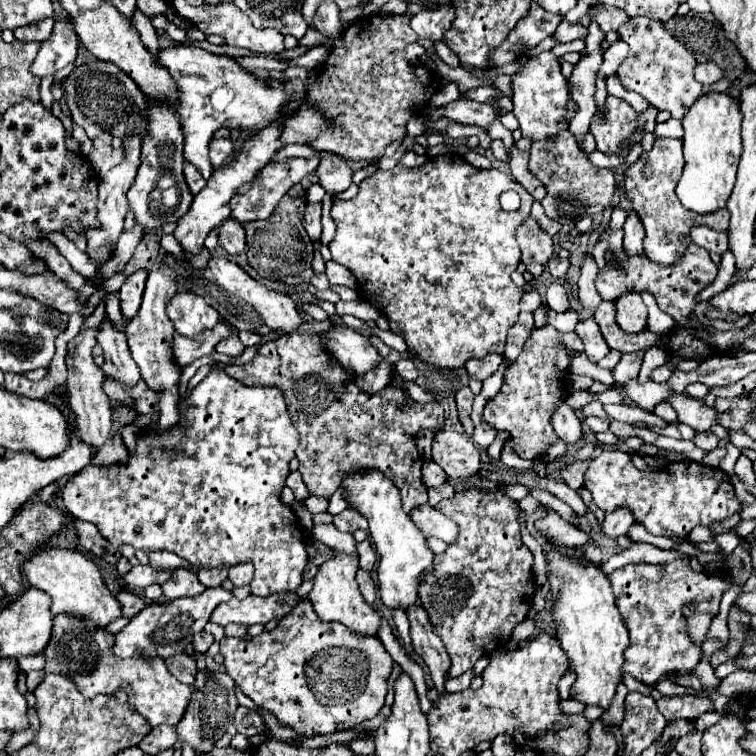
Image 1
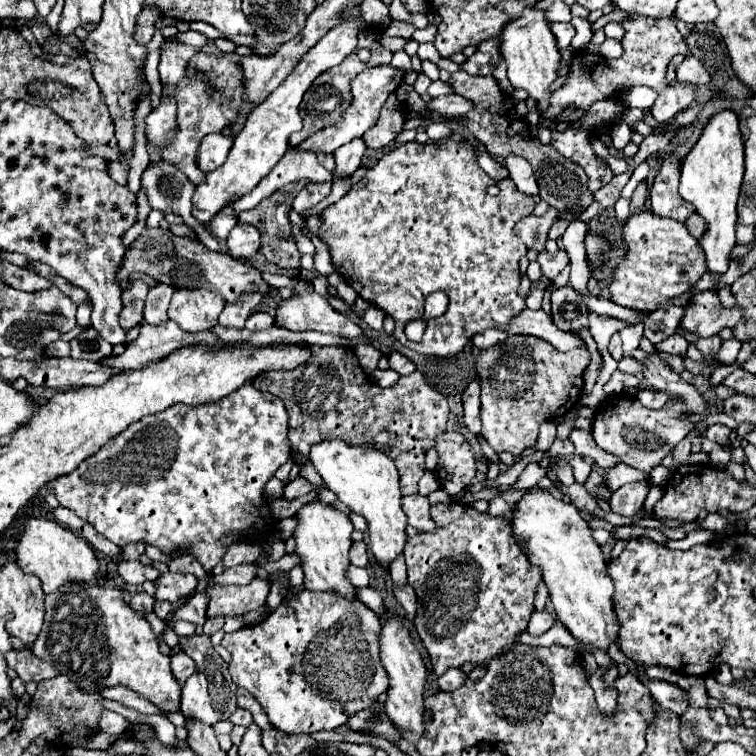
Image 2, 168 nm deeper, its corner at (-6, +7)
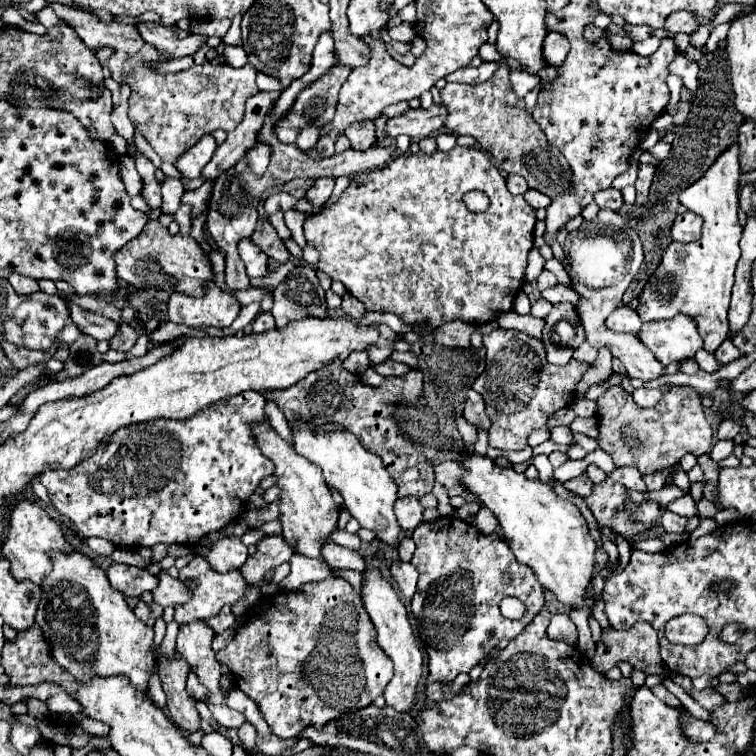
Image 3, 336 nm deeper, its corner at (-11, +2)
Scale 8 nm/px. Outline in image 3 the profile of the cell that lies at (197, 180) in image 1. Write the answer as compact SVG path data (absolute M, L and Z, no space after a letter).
M51 4L51 8L77 32L81 42L91 52L99 48L113 48L113 54L105 66L111 70L111 78L115 82L127 84L131 88L129 120L163 162L175 162L203 134L209 134L217 128L225 132L235 130L243 120L247 98L259 92L255 84L257 70L251 64L245 64L243 68L231 68L229 64L213 66L205 62L191 66L189 70L181 70L179 74L159 74L153 70L153 64L159 64L165 58L155 48L151 48L151 44L143 42L133 24L105 24L93 14L61 4Z

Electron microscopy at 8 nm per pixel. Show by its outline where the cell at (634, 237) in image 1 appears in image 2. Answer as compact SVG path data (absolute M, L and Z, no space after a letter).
M642 181L642 183L636 187L634 195L632 195L632 201L630 201L630 213L636 215L636 213L646 211L646 209L644 209L644 203L646 203L646 183Z

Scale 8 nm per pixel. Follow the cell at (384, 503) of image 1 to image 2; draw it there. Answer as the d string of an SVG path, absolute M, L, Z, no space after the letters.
M330 439L312 447L310 463L322 475L326 487L338 495L338 501L342 501L354 513L364 515L364 519L368 521L370 549L376 557L376 563L386 567L396 557L400 557L408 541L408 521L402 509L402 493L398 485L400 475L392 459L386 453L368 445L348 445L340 439Z

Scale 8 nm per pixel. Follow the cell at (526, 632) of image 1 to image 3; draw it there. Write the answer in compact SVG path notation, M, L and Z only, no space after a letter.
M555 614L551 618L551 624L549 624L549 636L551 640L561 640L561 642L567 642L567 644L575 644L579 634L577 634L577 628L575 624L569 620L567 614Z

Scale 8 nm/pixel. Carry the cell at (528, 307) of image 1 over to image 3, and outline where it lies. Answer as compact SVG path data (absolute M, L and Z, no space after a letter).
M537 300L533 306L531 306L531 316L535 316L535 318L545 318L549 312L551 312L551 302L547 302L547 300Z

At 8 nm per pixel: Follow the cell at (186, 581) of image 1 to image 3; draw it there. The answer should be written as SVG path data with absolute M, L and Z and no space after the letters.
M161 570L157 578L159 584L155 590L151 590L151 594L159 606L179 606L187 602L187 586L179 578L171 578L165 570Z

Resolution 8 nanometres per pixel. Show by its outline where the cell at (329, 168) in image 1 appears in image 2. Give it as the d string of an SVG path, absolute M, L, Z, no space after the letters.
M354 139L348 145L338 147L338 151L334 151L334 159L336 159L334 175L350 177L360 167L364 151L366 151L366 145L362 143L362 139Z

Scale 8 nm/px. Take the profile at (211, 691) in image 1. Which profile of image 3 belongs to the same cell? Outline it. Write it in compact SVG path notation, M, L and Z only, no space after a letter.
M193 620L189 624L179 626L177 636L177 652L189 662L191 672L197 674L199 682L211 692L209 704L225 704L227 698L219 692L219 668L221 664L211 650L211 640L215 632L207 626L205 620Z

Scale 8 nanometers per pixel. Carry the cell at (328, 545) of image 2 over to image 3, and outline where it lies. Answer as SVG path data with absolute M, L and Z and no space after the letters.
M269 422L251 424L251 432L253 432L253 438L255 438L259 450L263 452L263 456L267 456L275 464L273 476L277 476L275 486L281 490L277 500L279 500L279 520L283 524L283 536L287 536L289 542L295 542L297 554L323 560L319 556L319 552L323 548L321 538L329 536L331 530L337 528L339 506L333 502L331 492L329 492L327 484L323 482L319 468L315 464L311 464L307 458L299 456L293 450L293 446L287 440L283 440L269 426Z

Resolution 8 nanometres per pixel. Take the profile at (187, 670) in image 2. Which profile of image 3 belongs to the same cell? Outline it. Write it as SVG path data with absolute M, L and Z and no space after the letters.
M189 672L189 678L187 678L187 692L191 696L195 696L195 700L203 700L203 702L209 700L207 688L203 688L203 684L197 680L197 676L193 672Z

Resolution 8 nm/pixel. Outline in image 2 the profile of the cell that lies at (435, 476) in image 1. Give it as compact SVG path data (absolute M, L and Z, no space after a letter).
M426 471L420 479L420 495L428 495L432 491L436 491L440 487L440 479L436 475L436 471Z

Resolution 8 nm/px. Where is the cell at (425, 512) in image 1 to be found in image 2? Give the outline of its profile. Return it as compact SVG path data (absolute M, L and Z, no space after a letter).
M424 495L402 497L402 509L406 509L408 523L418 531L436 531L438 525L430 515L430 501Z

